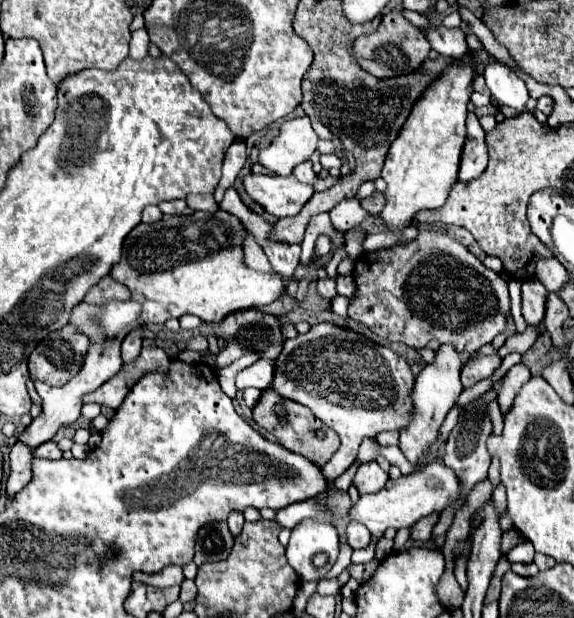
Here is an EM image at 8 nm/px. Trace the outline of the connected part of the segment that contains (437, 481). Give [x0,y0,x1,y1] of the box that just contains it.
[346,463,460,564]

